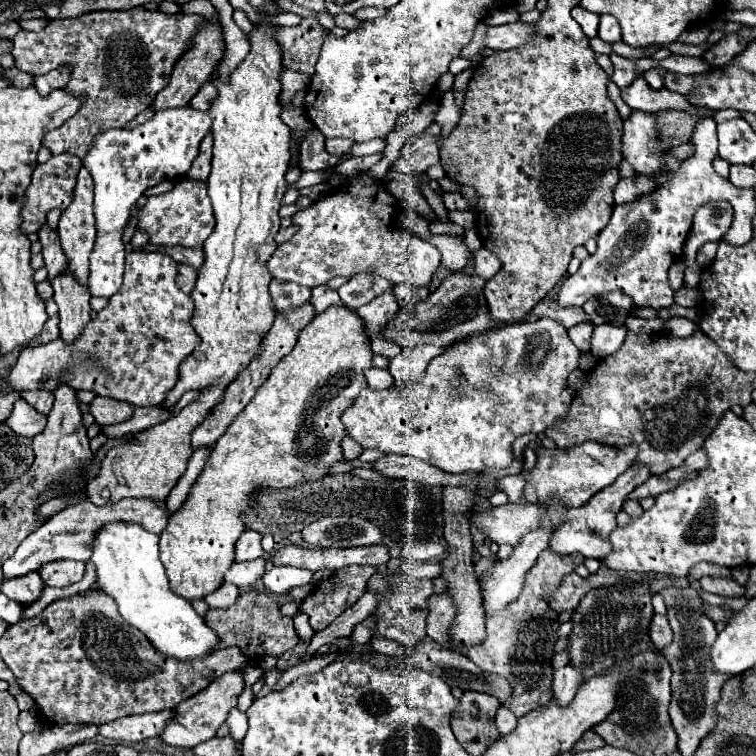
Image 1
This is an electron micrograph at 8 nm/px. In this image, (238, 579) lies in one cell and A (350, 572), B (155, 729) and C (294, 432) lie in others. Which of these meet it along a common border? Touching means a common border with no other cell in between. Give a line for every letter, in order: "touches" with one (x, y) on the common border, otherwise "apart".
A: apart
B: apart
C: touches (227, 570)

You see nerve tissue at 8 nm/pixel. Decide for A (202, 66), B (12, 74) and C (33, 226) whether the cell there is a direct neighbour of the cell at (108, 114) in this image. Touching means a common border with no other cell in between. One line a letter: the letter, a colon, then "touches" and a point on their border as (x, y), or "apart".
A: touches (176, 63)
B: touches (24, 71)
C: touches (69, 153)

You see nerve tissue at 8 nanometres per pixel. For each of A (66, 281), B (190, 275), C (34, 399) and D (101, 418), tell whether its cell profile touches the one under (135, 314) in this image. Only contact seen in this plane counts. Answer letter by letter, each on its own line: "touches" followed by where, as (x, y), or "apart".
A: touches (78, 335)
B: touches (176, 283)
C: touches (38, 390)
D: touches (117, 400)

